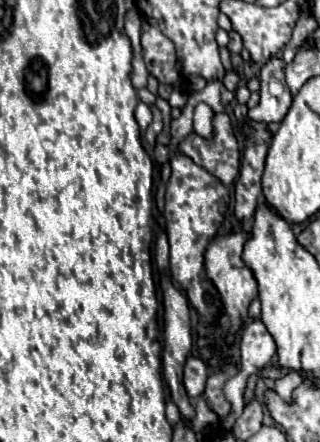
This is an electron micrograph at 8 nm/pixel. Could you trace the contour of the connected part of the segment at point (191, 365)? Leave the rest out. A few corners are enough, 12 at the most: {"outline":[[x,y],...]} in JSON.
{"outline":[[190,356],[184,366],[184,386],[190,398],[204,392],[206,364]]}

